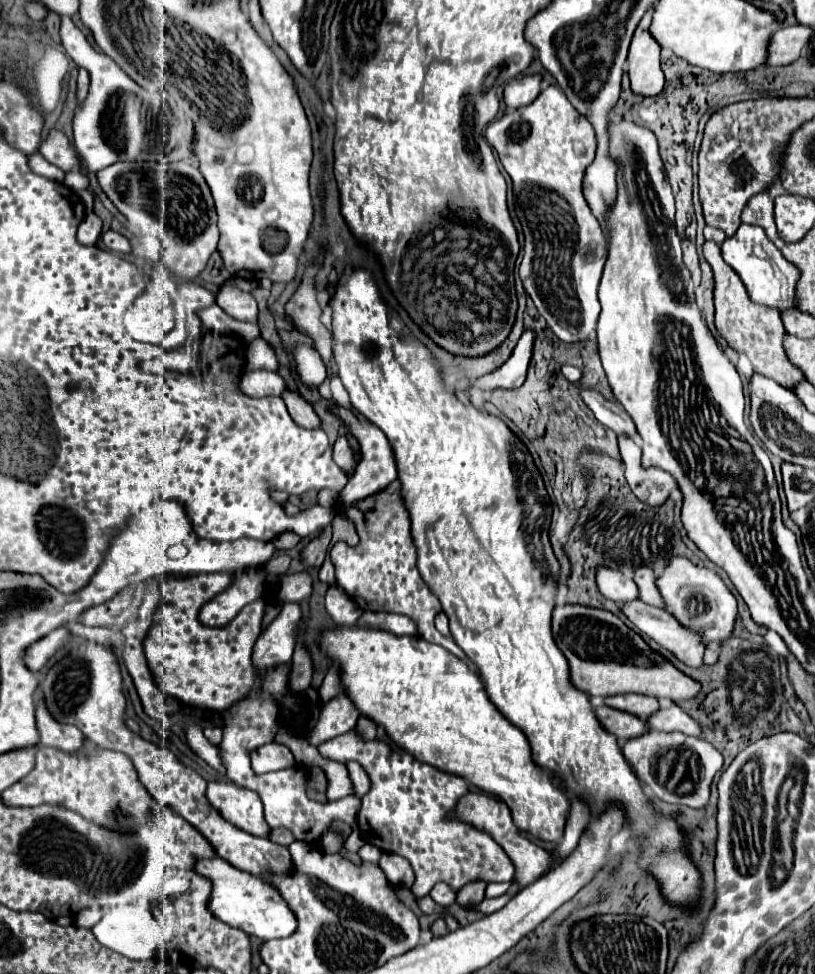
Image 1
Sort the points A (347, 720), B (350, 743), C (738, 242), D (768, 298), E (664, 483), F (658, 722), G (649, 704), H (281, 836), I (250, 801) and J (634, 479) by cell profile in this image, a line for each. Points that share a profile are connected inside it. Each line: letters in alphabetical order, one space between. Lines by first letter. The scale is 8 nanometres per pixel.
A
B
C D
E J
F
G
H
I

